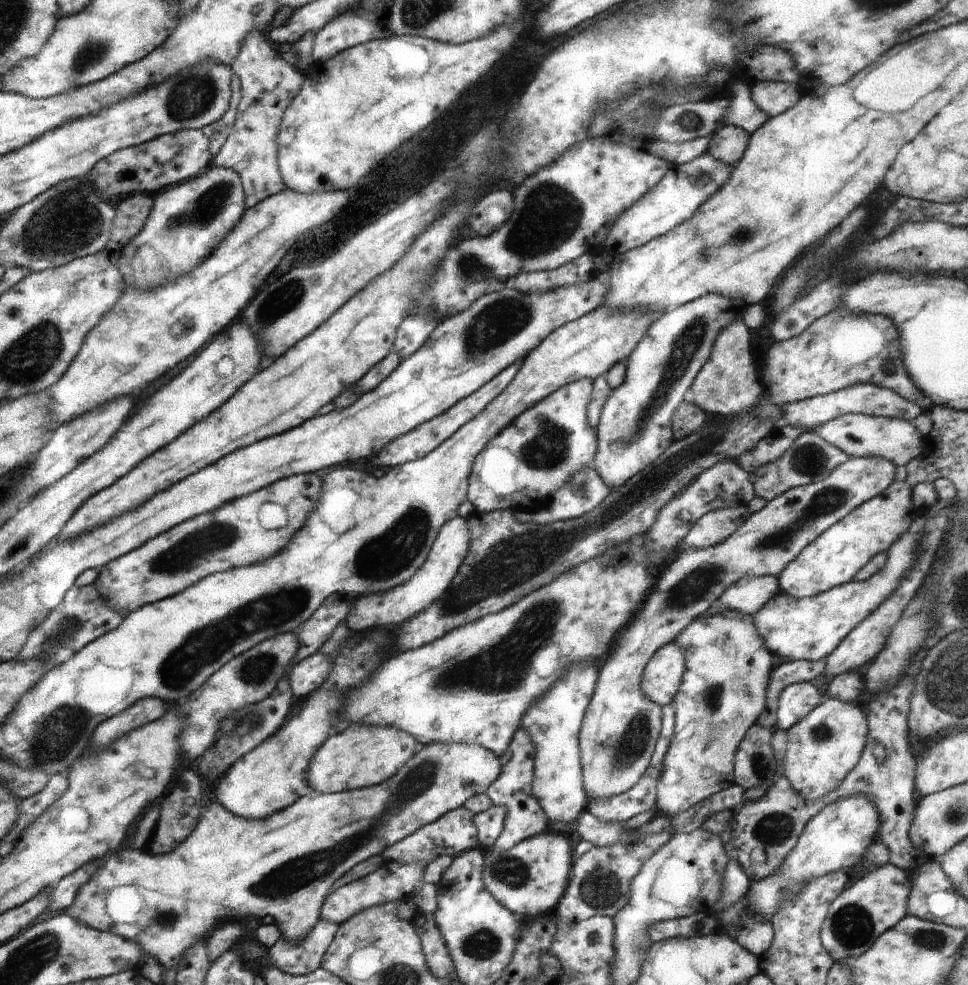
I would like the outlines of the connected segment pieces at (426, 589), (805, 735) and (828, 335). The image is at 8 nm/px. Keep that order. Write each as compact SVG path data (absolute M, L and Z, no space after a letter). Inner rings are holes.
M456 516L440 527L424 564L412 575L410 580L384 594L370 593L354 596L350 613L345 618L345 624L351 632L361 634L376 627L397 626L398 628L444 596L456 573L459 572L460 565L468 551L469 530L466 521L461 516Z
M826 696L812 712L788 729L788 735L784 737L786 759L780 764L779 774L786 777L791 788L806 800L823 799L834 792L858 764L868 731L867 716L859 707ZM830 718L834 718L834 726Z
M836 310L809 324L798 336L776 341L768 350L765 371L760 376L763 396L773 405L787 405L810 397L827 395L854 384L890 389L921 409L933 403L907 373L894 321L872 313Z

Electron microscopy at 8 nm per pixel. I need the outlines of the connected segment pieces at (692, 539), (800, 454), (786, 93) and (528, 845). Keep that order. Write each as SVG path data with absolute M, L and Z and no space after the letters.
M746 504L707 512L686 533L683 541L686 546L696 548L715 545L726 540L750 515Z
M804 431L792 443L792 446L775 461L756 467L750 472L755 496L772 500L794 487L806 486L824 480L837 466L848 460L848 455L836 445L830 444L814 431Z
M756 80L750 85L751 99L768 118L786 112L801 97L801 90L794 84Z
M546 830L521 840L508 850L486 852L482 880L486 890L511 913L520 918L540 917L540 914L554 910L560 902L571 875L572 855L568 836Z

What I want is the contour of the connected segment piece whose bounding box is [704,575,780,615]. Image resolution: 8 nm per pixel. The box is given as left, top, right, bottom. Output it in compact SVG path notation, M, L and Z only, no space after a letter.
M743 576L728 586L720 595L717 604L708 609L704 615L727 610L743 615L754 615L778 592L780 586L775 576Z

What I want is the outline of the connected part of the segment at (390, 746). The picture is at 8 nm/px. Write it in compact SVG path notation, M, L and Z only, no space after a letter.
M346 724L313 757L308 782L314 791L321 793L371 787L394 776L423 746L416 737L394 727Z

